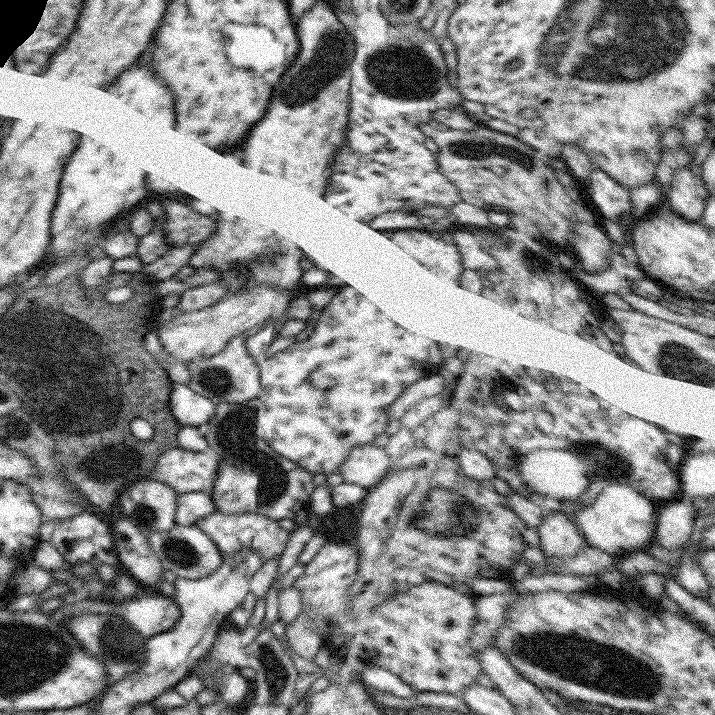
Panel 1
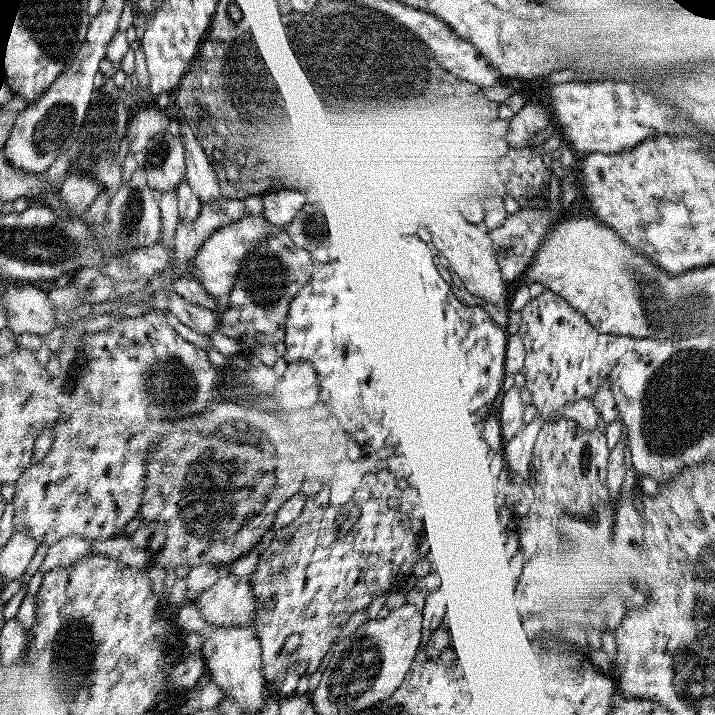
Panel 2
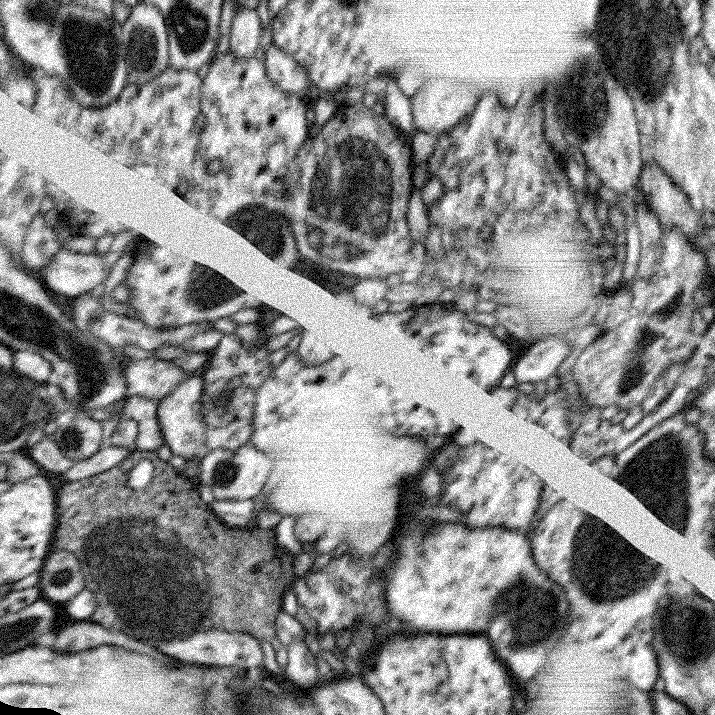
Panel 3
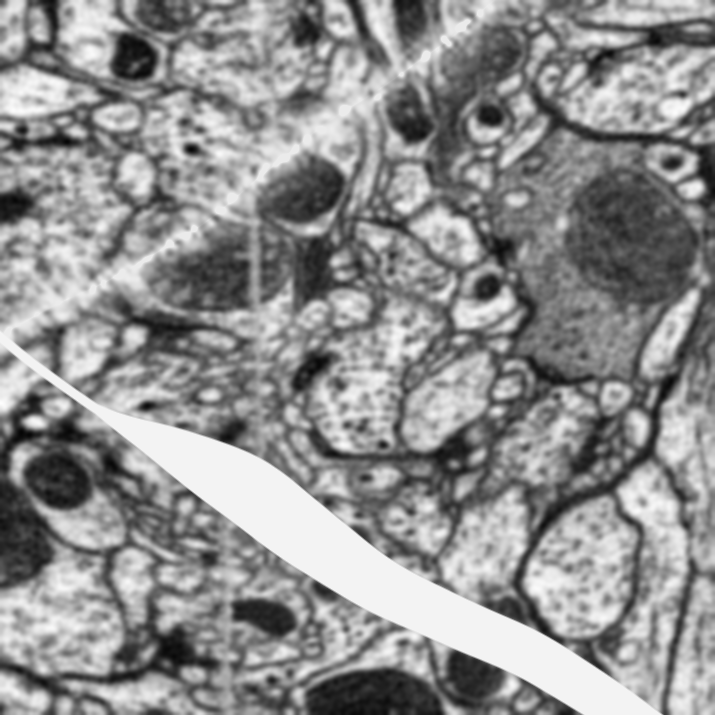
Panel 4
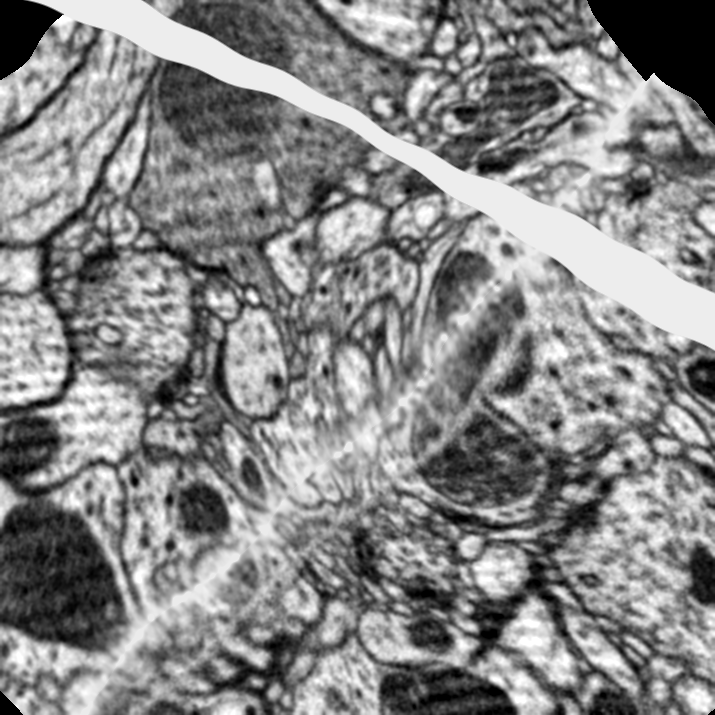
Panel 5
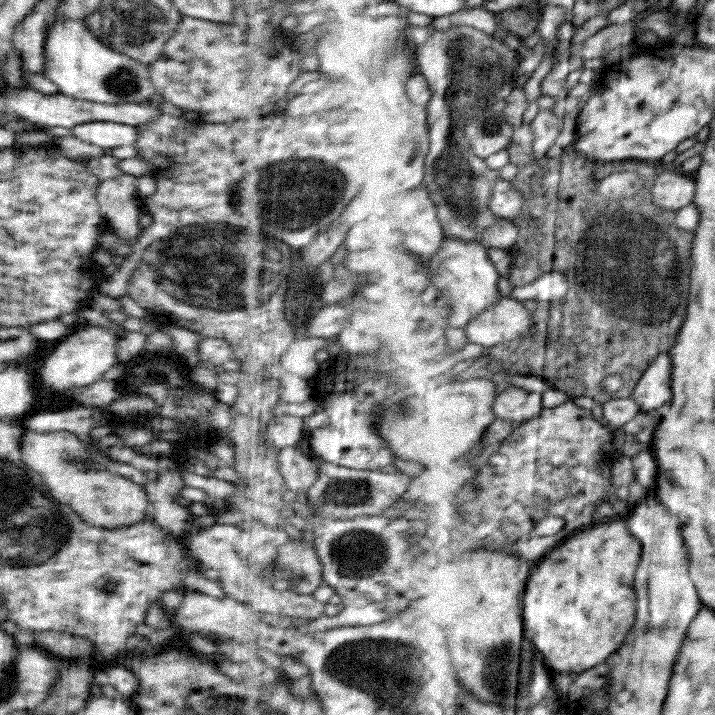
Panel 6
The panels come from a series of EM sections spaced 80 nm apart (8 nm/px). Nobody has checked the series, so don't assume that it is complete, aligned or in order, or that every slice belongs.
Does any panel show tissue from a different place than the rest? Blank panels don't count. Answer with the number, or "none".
none

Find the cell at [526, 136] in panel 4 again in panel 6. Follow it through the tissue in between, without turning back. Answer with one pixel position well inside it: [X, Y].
[545, 125]

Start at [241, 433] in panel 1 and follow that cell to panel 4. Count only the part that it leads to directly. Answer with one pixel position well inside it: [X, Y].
[402, 262]

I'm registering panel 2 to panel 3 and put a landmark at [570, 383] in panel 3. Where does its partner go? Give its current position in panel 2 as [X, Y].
[547, 417]

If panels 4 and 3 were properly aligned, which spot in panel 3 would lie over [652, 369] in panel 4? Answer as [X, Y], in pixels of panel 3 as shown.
[260, 654]

